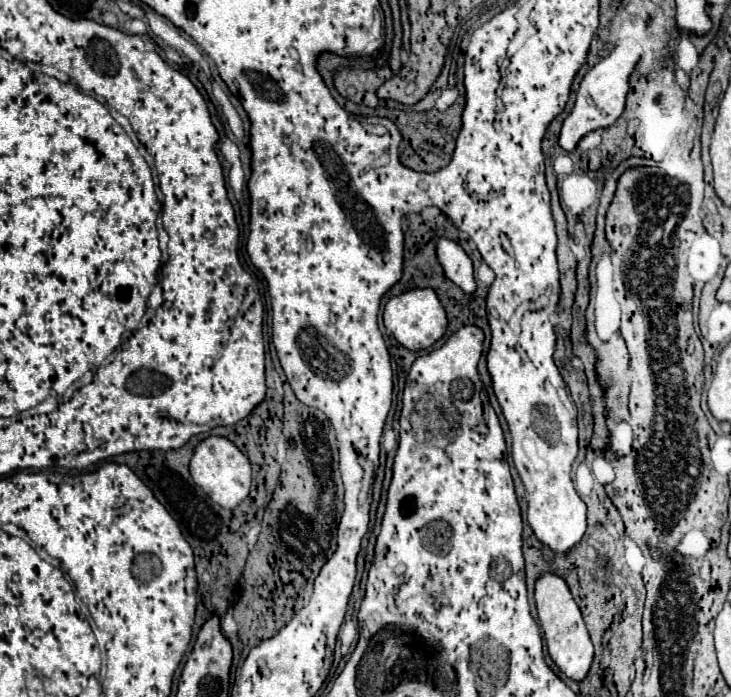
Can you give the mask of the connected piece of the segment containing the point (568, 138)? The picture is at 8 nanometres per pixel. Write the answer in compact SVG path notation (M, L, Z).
M614 49L606 59L602 59L600 63L596 63L582 79L578 95L576 95L576 103L572 113L564 119L562 123L562 131L558 137L558 143L564 151L574 151L574 147L578 145L578 141L598 129L598 127L610 127L620 113L624 111L624 103L626 103L626 93L628 93L628 77L636 65L636 55L632 51L626 49Z

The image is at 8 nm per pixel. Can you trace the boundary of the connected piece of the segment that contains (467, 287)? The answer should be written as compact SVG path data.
M450 239L438 241L438 261L444 267L444 273L450 281L454 281L462 291L472 293L476 289L472 277L472 261L466 251Z

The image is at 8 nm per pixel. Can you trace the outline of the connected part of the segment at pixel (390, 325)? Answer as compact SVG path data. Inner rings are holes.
M416 287L416 289L408 289L400 295L390 297L382 311L382 319L384 319L386 329L396 337L396 341L412 351L422 351L422 349L432 347L438 339L442 339L446 331L446 313L434 289Z

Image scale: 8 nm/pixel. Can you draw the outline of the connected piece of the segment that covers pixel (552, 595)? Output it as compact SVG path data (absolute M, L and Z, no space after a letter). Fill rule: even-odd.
M542 573L536 581L534 599L536 599L536 609L538 609L538 623L544 632L547 650L552 661L558 665L558 669L564 675L568 675L574 681L582 681L592 663L594 647L588 637L582 613L574 601L566 581L554 573Z

